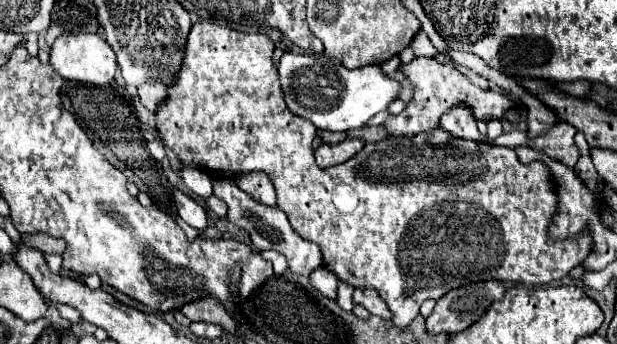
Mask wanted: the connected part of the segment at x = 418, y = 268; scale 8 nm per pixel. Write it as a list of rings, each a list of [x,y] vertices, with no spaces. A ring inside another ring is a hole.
[[[196,22],[188,36],[184,68],[176,76],[174,84],[166,90],[168,92],[166,106],[158,108],[158,112],[156,112],[156,126],[160,132],[160,140],[164,144],[168,144],[178,154],[182,164],[198,166],[206,172],[212,172],[212,176],[220,174],[224,178],[232,178],[232,174],[238,174],[238,172],[252,172],[252,170],[266,172],[276,188],[278,208],[282,208],[288,214],[290,224],[296,228],[296,232],[302,238],[320,244],[320,248],[324,252],[324,266],[330,272],[334,272],[340,280],[344,280],[346,284],[350,284],[354,288],[378,290],[382,300],[392,310],[392,314],[394,314],[392,322],[396,326],[408,326],[418,316],[418,310],[424,300],[430,300],[430,298],[438,300],[446,292],[460,288],[466,282],[500,280],[500,282],[514,282],[514,284],[524,284],[524,286],[540,286],[540,284],[564,278],[566,274],[570,274],[572,268],[580,266],[584,262],[584,258],[592,252],[594,240],[592,240],[588,228],[578,232],[576,236],[564,238],[564,240],[554,240],[550,236],[548,228],[552,226],[556,210],[558,210],[556,180],[552,178],[552,172],[548,170],[548,166],[542,160],[532,160],[530,164],[522,164],[512,148],[492,146],[492,144],[484,144],[484,142],[472,142],[472,140],[464,140],[464,138],[452,138],[452,136],[444,134],[444,130],[440,126],[436,126],[436,130],[428,130],[428,134],[416,134],[414,138],[384,138],[376,144],[366,144],[348,162],[336,164],[332,168],[318,168],[314,162],[314,150],[312,150],[312,140],[314,140],[316,128],[306,118],[300,118],[300,116],[292,114],[292,110],[288,110],[288,104],[284,102],[278,70],[272,64],[272,52],[274,52],[274,42],[266,34],[248,34],[248,32],[238,32],[232,28],[212,24],[212,22]]]

